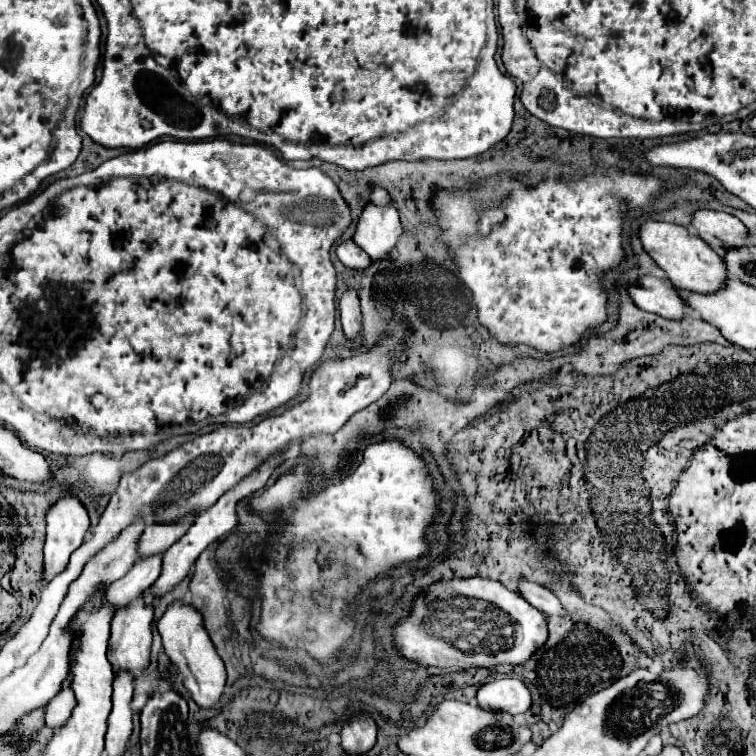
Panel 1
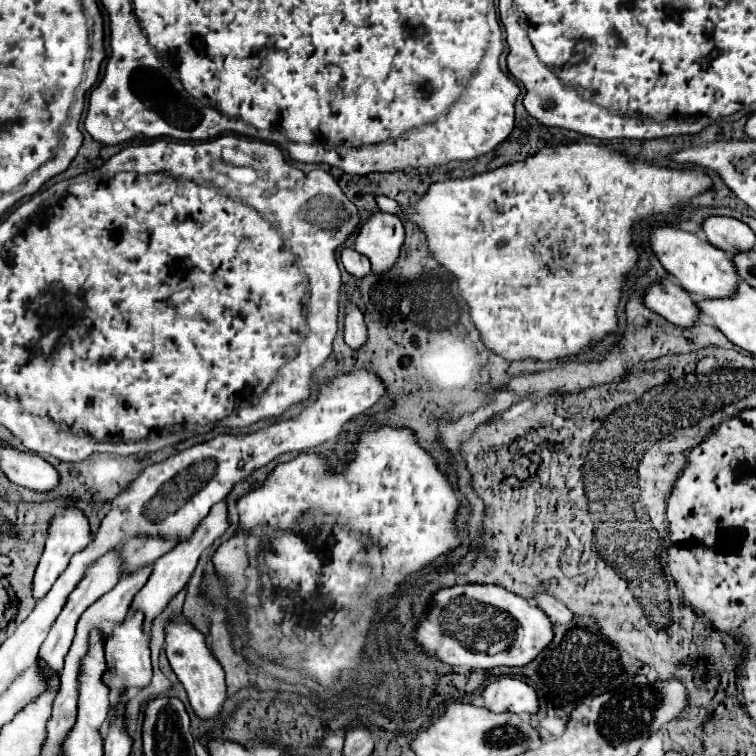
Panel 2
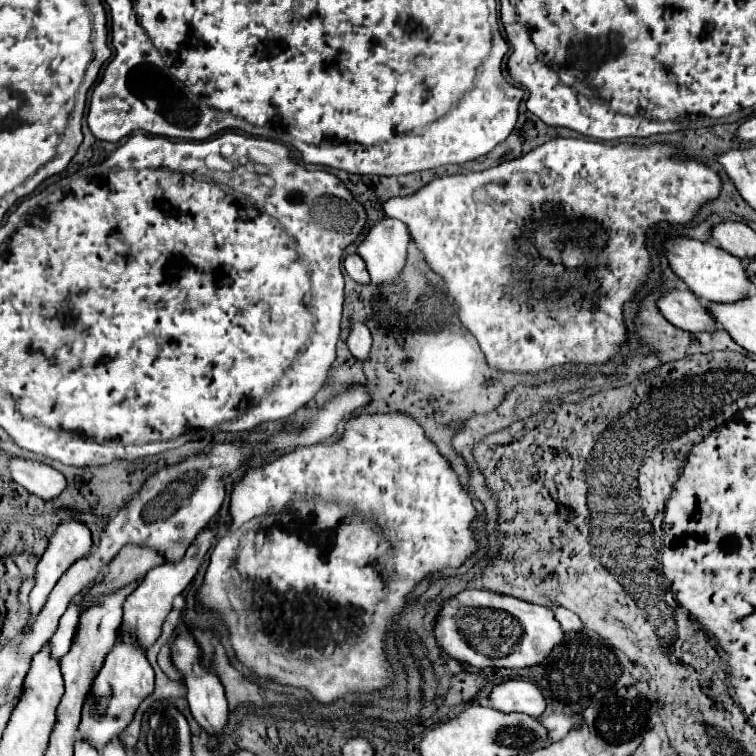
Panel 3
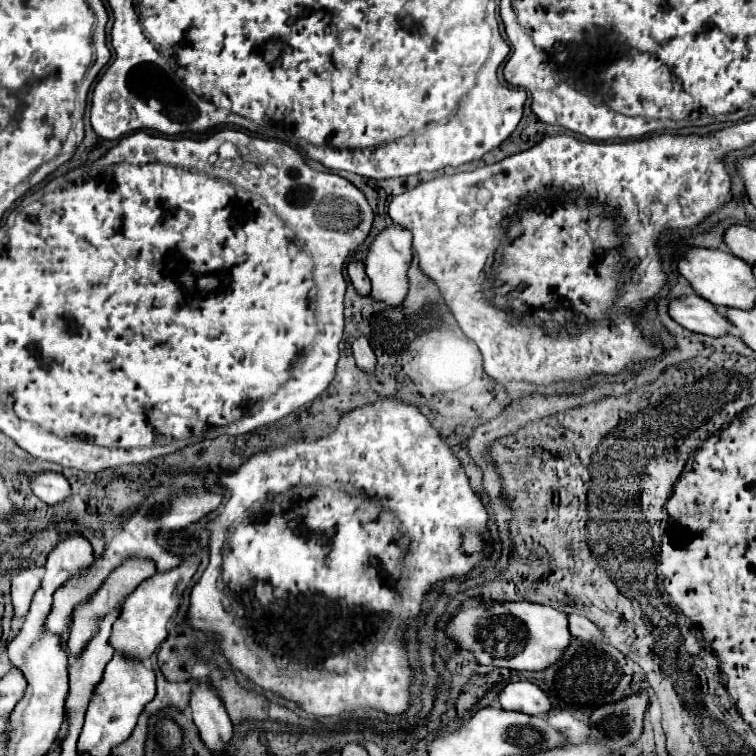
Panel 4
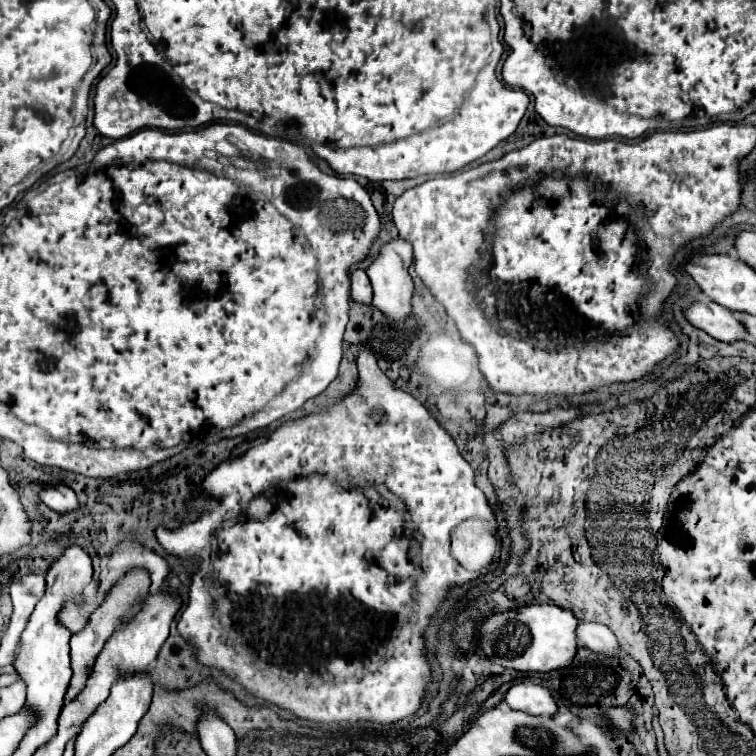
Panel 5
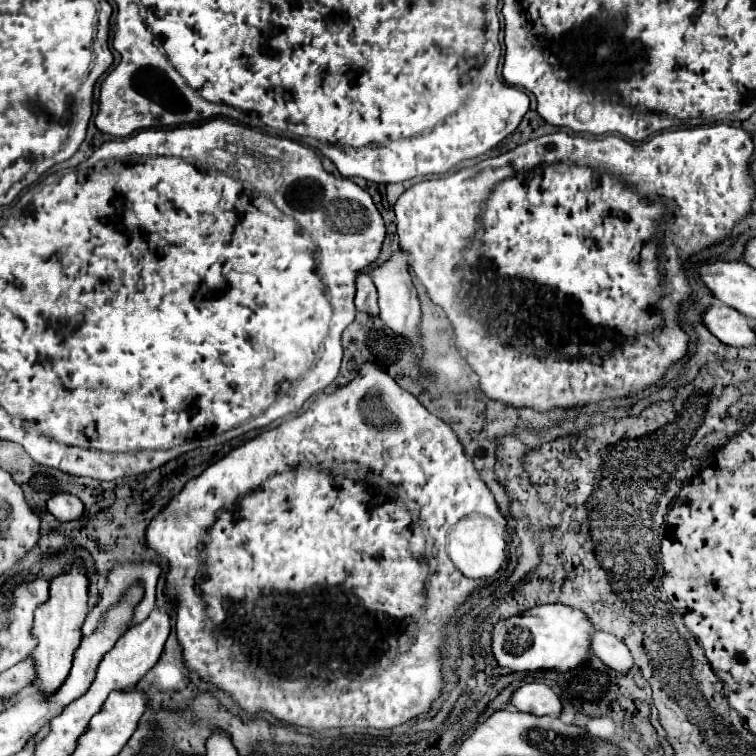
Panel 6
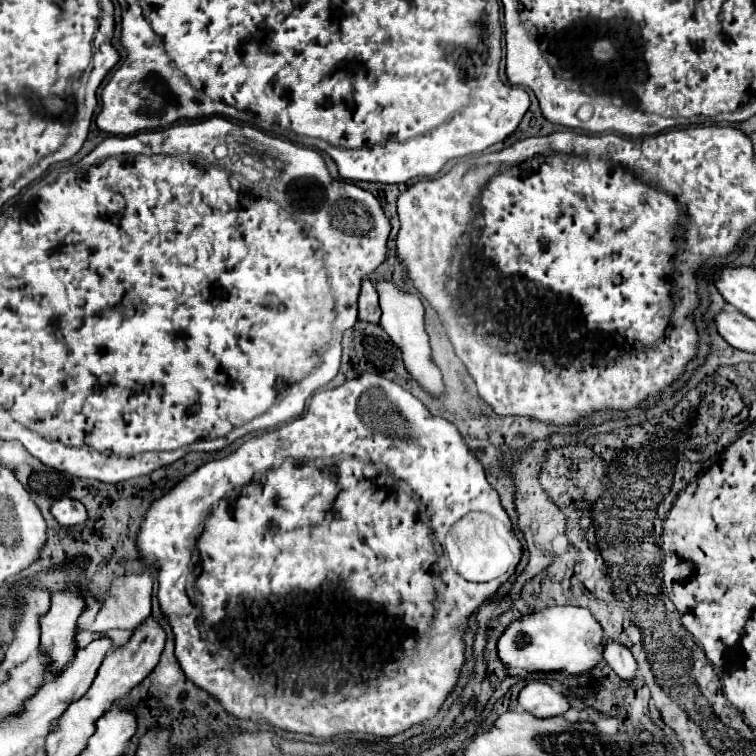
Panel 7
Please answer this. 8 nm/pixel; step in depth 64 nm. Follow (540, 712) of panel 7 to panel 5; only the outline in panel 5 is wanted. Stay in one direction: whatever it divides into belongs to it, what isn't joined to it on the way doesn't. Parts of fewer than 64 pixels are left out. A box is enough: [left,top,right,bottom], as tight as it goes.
[504,682,558,716]

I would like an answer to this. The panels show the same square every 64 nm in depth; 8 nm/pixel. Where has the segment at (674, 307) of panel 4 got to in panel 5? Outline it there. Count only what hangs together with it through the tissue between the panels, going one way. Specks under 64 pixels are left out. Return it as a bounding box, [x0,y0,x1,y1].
[686,302,746,342]

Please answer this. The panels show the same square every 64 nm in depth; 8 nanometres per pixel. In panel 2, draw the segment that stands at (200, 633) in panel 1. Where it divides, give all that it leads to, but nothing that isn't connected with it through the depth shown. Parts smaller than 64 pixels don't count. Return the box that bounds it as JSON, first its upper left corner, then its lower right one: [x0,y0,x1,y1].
[166,616,226,720]

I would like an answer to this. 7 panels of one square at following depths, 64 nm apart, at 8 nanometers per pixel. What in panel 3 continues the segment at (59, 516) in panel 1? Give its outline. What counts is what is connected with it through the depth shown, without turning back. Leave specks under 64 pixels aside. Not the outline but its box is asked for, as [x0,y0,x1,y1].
[28,520,92,624]

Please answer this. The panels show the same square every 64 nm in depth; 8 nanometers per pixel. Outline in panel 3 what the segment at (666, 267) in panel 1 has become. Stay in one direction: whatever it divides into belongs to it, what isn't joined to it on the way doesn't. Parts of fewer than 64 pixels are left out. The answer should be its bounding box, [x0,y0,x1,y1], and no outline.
[666,238,752,304]

